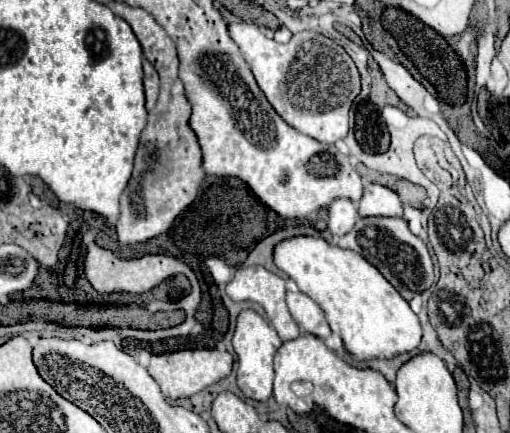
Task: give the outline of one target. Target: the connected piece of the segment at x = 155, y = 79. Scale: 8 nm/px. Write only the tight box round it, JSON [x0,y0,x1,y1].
[143,59,159,109]

